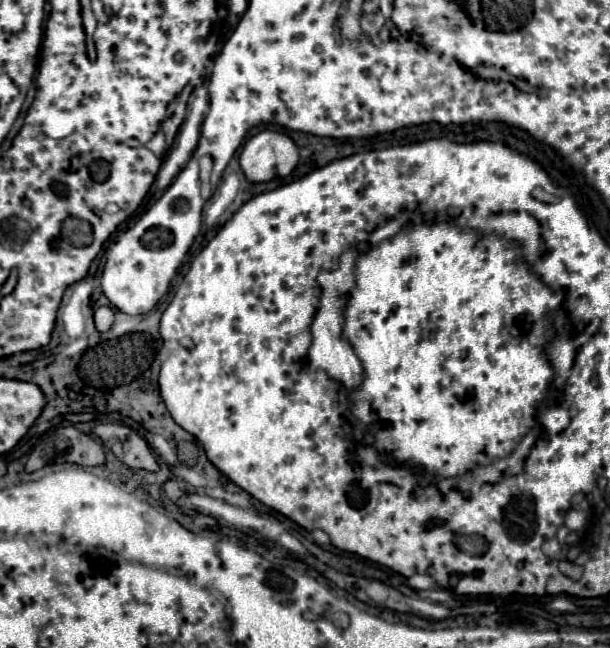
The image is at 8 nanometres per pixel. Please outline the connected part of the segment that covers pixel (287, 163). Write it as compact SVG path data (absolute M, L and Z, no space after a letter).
M262 130L254 134L242 148L240 168L244 176L254 182L270 182L278 176L288 176L298 164L298 148L282 132Z

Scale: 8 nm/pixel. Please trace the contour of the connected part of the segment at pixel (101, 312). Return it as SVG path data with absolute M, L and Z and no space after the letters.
M102 306L102 308L96 310L94 320L96 320L96 330L98 332L108 332L114 324L114 312L108 306Z

